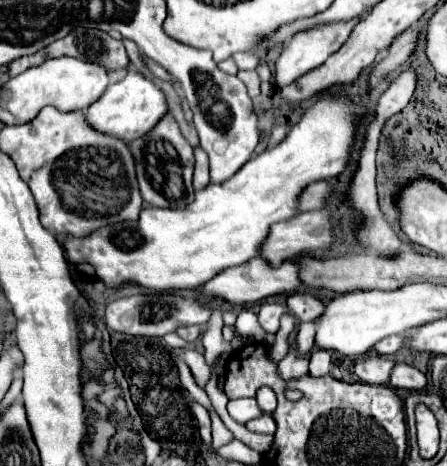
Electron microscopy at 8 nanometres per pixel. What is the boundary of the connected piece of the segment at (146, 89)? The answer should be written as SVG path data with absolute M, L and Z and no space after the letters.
M128 70L124 80L110 84L106 92L90 108L84 110L84 118L88 126L92 126L92 130L100 134L114 136L124 142L132 142L144 136L148 130L152 130L152 126L156 126L158 118L164 112L168 112L168 104L166 104L164 94L154 86L154 82L150 82L138 72Z

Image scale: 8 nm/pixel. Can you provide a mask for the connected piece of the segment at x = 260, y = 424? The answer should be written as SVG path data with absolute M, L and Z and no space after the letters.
M260 416L260 418L256 418L256 420L250 420L250 422L246 424L246 428L248 428L250 432L258 432L258 434L274 434L276 424L272 422L270 416Z

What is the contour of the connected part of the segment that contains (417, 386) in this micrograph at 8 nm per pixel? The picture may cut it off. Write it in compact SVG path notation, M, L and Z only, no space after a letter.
M396 364L392 368L390 386L392 388L404 388L404 390L424 390L428 384L426 376L408 364Z

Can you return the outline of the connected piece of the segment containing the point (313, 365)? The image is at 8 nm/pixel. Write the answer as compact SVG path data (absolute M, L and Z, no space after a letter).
M314 350L310 356L310 364L308 364L308 374L318 378L318 376L326 376L332 370L332 354L328 354L326 350Z

